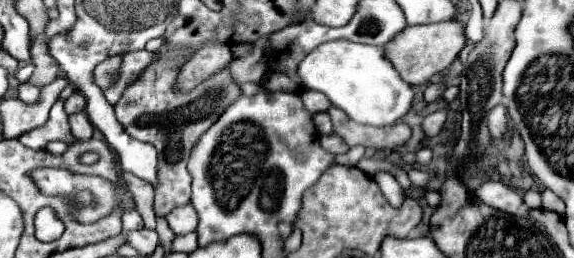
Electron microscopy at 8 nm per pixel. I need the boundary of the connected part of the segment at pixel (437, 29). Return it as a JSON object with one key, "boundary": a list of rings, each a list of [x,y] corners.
{"boundary":[[[457,20],[441,22],[441,24],[427,24],[427,26],[407,26],[401,34],[397,34],[387,46],[387,58],[395,66],[395,70],[405,78],[409,84],[423,84],[427,82],[433,74],[449,68],[453,60],[459,56],[459,52],[465,48],[465,32],[463,24]]]}

